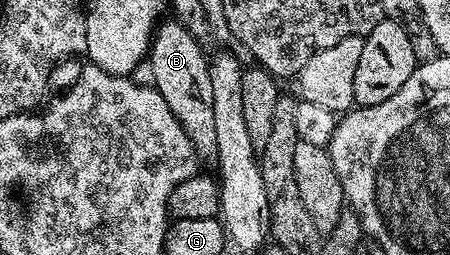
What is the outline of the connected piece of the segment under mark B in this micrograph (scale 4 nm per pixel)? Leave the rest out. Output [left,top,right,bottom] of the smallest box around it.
[149,20,219,162]

